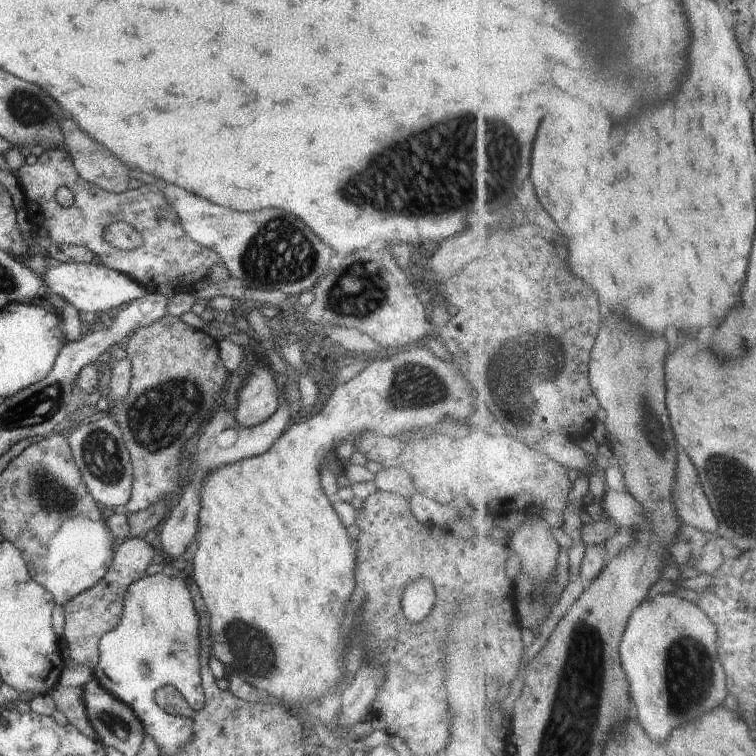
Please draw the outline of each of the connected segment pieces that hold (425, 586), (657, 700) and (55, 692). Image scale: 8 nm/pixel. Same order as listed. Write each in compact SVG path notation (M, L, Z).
M416 578L402 590L401 607L405 620L420 623L433 611L437 595L434 584L428 578Z
M674 592L660 594L642 602L634 612L622 642L622 662L632 686L632 696L638 702L638 722L650 734L652 740L664 742L670 738L674 728L686 726L688 722L700 720L714 708L720 708L728 698L726 672L718 660L718 628L708 618L708 614L696 602L676 596Z
M56 683L56 686L49 692L49 696L52 697L56 710L62 712L70 724L76 726L84 736L98 741L98 736L88 720L86 706L82 702L82 687L67 687Z

